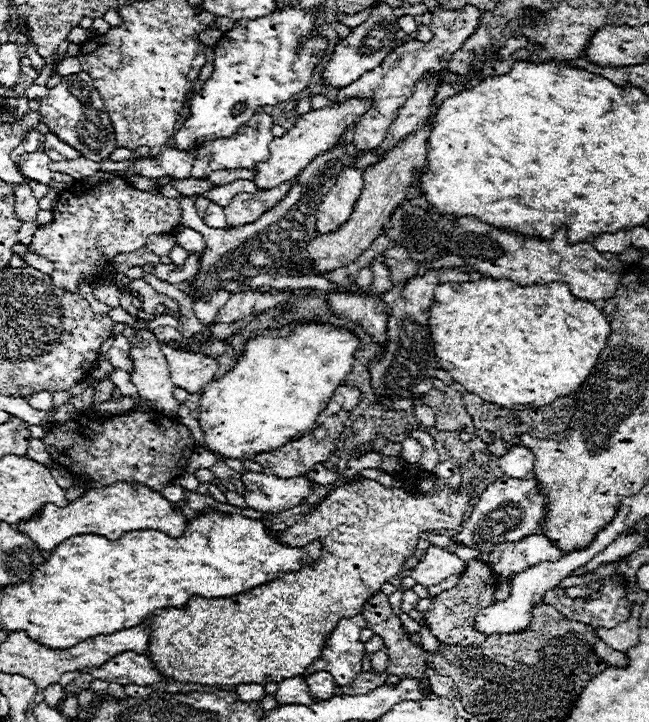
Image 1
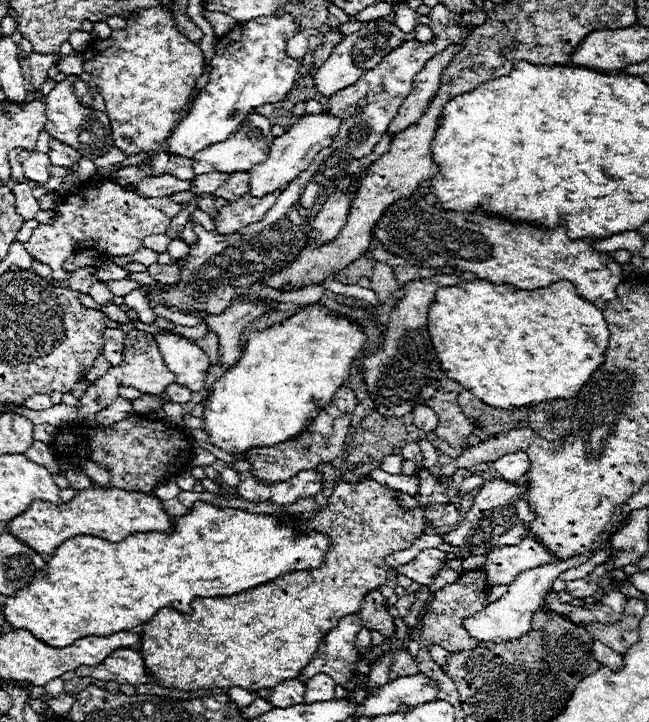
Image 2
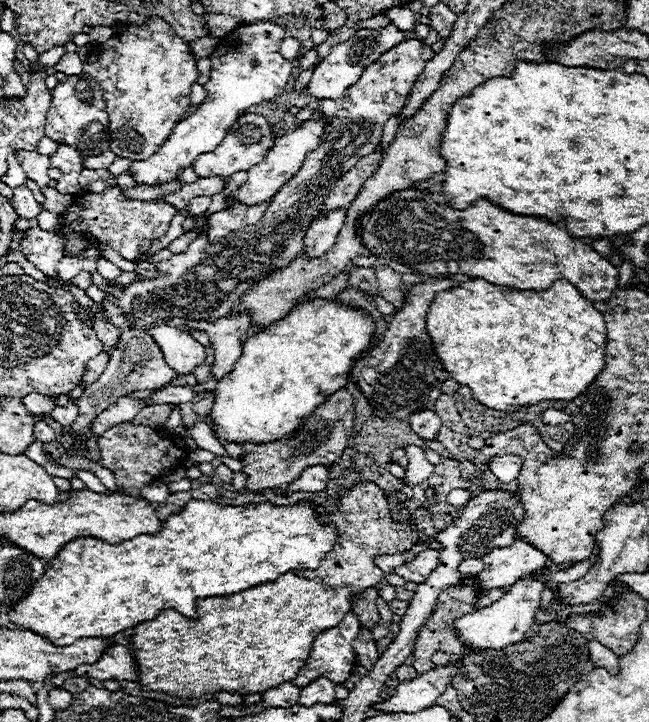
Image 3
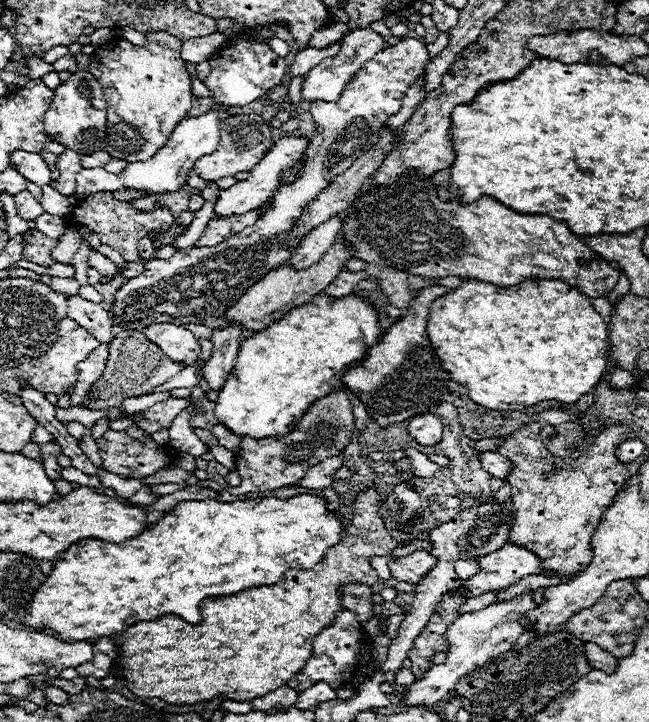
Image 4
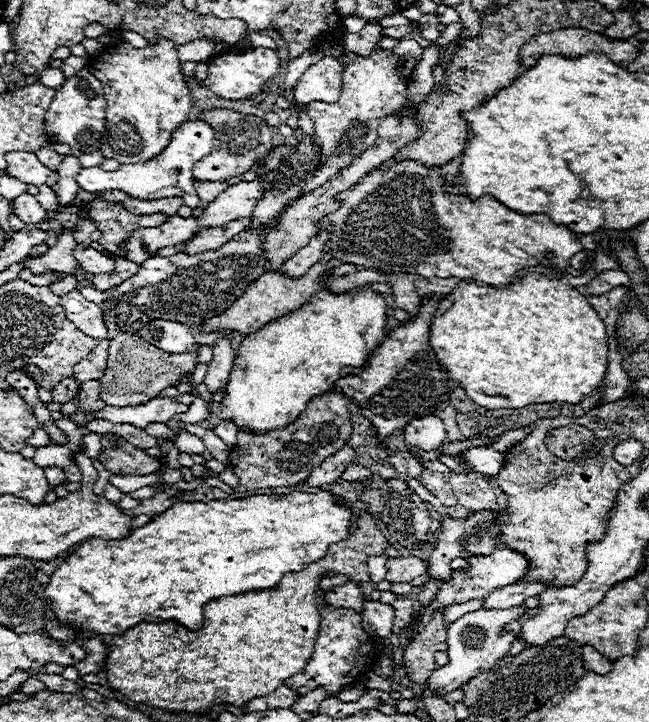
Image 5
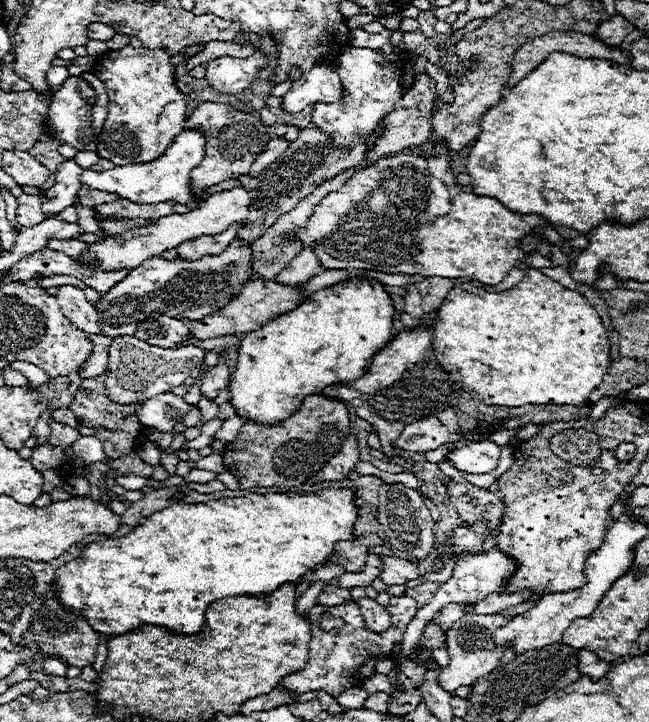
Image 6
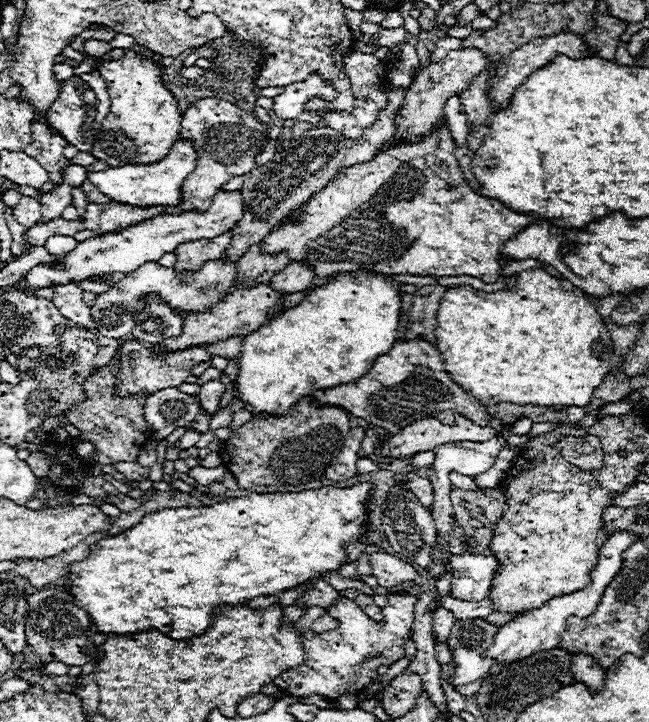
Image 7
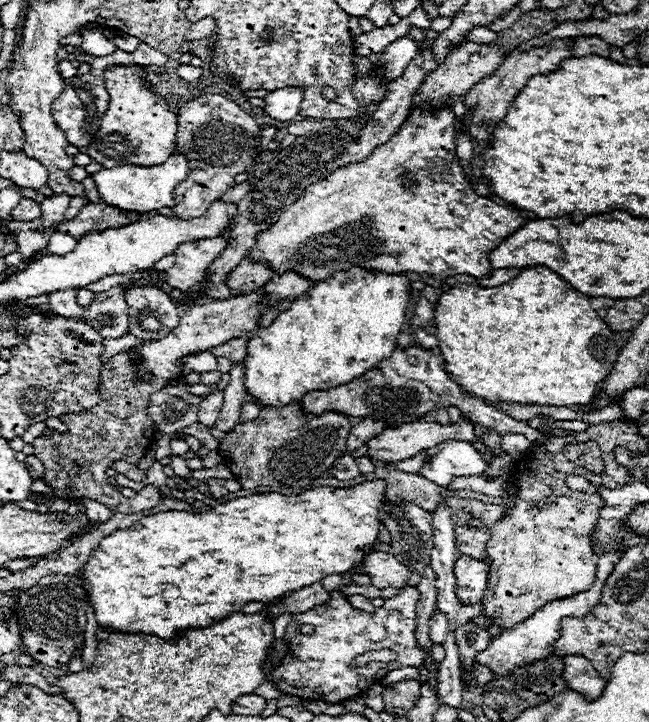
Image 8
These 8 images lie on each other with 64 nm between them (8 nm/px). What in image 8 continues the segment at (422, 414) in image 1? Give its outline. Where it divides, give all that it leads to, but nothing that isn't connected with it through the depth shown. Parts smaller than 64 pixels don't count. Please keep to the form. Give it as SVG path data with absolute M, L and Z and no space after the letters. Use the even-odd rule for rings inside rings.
M460 418L456 424L450 426L442 426L438 422L410 422L404 424L400 428L386 428L382 434L378 434L376 438L368 440L368 456L376 458L376 460L386 460L386 462L400 462L406 458L412 458L418 452L424 452L440 442L446 440L468 440L468 442L482 442L476 434L474 434L474 426L470 422L466 422L464 418Z

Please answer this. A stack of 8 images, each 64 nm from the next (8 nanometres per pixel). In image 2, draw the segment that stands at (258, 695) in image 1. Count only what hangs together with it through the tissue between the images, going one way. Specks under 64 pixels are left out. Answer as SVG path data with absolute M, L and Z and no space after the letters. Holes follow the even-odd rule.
M236 686L236 688L230 688L228 690L228 696L230 696L232 702L236 702L240 706L248 706L248 704L252 704L258 698L258 692L256 690L254 692L252 690L244 690L244 688Z

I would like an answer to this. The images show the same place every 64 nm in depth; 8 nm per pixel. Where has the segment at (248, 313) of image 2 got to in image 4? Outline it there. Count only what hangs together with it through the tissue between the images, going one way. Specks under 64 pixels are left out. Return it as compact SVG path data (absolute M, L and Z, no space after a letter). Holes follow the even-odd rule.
M226 324L222 328L212 330L212 356L204 368L204 378L208 380L212 390L220 390L224 380L228 378L230 370L234 368L238 348L240 348L240 334L244 332L242 324Z

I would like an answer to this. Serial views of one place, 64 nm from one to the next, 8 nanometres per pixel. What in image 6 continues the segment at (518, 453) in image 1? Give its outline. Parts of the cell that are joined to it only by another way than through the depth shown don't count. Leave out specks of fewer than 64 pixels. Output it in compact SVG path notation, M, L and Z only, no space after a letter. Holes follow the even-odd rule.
M472 442L446 456L462 472L486 474L492 472L500 460L500 446L494 442Z

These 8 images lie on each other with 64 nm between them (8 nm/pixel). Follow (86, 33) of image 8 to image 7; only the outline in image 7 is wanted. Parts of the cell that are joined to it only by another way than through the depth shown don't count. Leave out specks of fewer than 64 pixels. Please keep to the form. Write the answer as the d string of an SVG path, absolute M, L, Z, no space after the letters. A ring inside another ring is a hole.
M86 40L86 44L84 44L84 52L86 52L88 56L92 56L92 58L100 58L100 56L108 54L110 50L112 50L110 44L100 42L100 40Z

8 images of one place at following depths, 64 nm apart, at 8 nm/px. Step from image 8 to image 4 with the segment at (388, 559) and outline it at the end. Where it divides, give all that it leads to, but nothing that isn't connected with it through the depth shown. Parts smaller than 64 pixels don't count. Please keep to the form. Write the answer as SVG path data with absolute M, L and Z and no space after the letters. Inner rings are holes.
M416 550L410 556L390 562L392 578L400 582L412 582L412 584L418 584L424 578L424 574L432 570L432 566L436 566L436 558L426 550Z

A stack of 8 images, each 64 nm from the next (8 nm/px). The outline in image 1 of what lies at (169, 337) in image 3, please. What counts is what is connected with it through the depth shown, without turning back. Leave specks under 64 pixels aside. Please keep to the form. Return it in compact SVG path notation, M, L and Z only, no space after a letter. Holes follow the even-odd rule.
M160 342L160 344L170 366L172 382L178 388L184 388L190 394L196 394L196 392L202 392L202 388L214 380L218 372L218 362L214 358L208 358L200 352L176 350L166 342Z

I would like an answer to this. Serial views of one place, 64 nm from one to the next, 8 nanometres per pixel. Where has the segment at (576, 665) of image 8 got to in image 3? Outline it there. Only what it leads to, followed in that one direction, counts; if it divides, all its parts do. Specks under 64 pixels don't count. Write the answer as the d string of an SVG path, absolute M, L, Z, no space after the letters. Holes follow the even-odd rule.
M592 640L588 644L590 648L590 658L592 662L598 666L598 668L606 668L610 674L618 674L618 662L620 662L620 656L612 654L612 650L608 650L606 646L602 646L600 642Z

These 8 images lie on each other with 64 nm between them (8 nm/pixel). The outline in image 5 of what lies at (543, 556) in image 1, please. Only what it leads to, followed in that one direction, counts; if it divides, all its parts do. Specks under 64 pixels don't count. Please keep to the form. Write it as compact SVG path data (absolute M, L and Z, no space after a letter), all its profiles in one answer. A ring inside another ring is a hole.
M502 546L500 550L494 550L494 552L488 554L488 556L472 556L468 562L470 562L468 572L458 572L458 570L454 570L452 580L440 588L438 600L430 606L424 624L428 624L428 620L432 618L434 608L442 606L442 604L448 606L448 604L462 604L462 602L476 600L476 598L486 598L486 596L492 594L494 590L518 582L518 580L528 572L528 568L530 568L530 560L528 560L522 552L510 550L510 548L506 548L506 546Z

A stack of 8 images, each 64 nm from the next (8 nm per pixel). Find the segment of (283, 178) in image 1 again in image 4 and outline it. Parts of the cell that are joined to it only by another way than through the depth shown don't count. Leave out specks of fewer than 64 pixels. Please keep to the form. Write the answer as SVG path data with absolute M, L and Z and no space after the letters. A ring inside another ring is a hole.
M284 136L280 140L276 140L276 144L272 146L272 150L268 150L268 154L250 170L250 178L242 180L238 184L234 184L228 190L220 190L220 198L214 206L214 214L218 216L232 216L232 214L244 214L250 210L260 208L264 202L268 202L272 198L272 194L278 190L280 186L280 174L288 168L292 168L300 156L306 152L308 148L308 140L302 136Z

